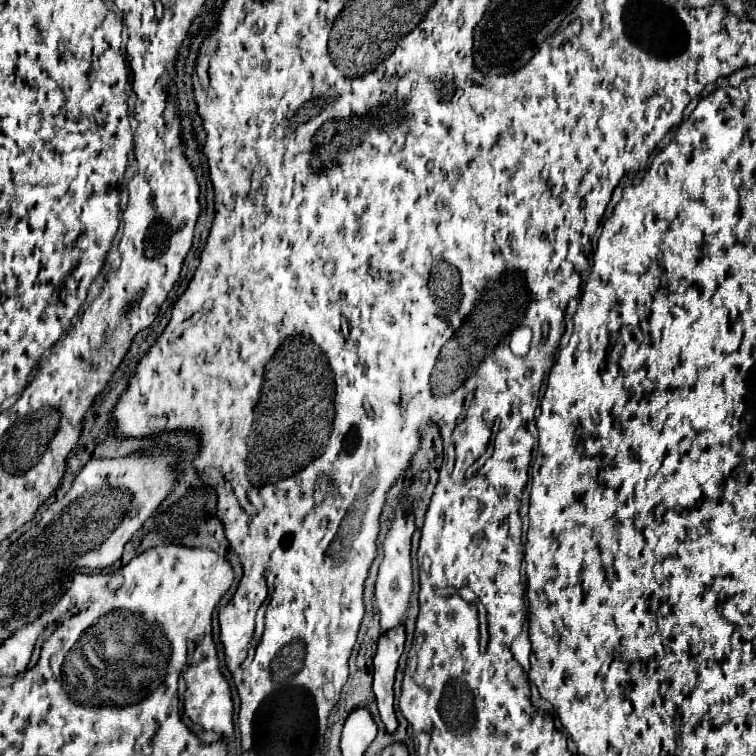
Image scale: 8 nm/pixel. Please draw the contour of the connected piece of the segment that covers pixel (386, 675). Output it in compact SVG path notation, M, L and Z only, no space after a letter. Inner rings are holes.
M404 625L388 631L378 641L378 651L374 657L374 695L380 711L380 719L386 725L386 731L392 735L398 727L394 715L394 675L398 669L398 661L404 649Z

